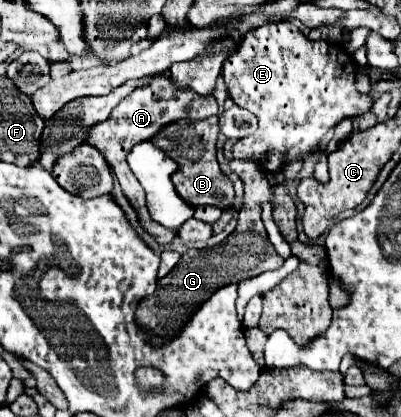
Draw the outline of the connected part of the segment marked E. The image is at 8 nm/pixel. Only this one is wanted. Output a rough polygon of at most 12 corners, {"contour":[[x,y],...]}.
{"contour":[[293,23],[245,33],[223,79],[259,119],[235,159],[309,155],[371,109],[355,59]]}

